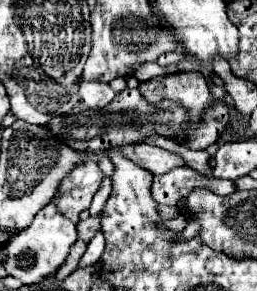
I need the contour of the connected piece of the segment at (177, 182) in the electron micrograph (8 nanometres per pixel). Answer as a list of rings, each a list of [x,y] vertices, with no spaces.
[[[177,167],[153,179],[151,195],[161,205],[177,205],[181,197],[185,197],[193,187],[205,187],[219,195],[229,195],[237,191],[233,181],[223,181],[213,175],[203,175],[191,167]]]

